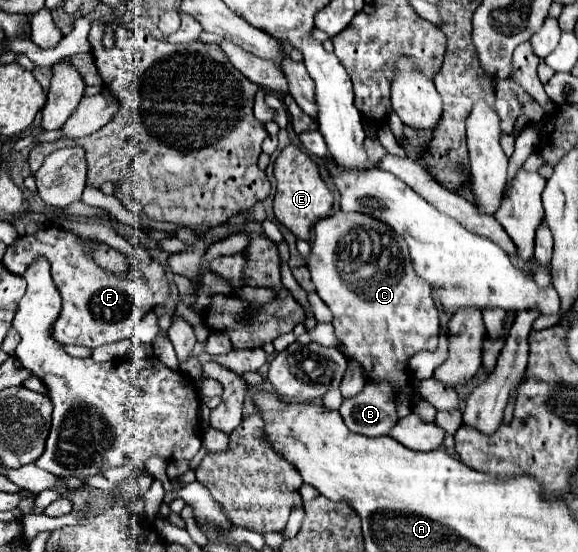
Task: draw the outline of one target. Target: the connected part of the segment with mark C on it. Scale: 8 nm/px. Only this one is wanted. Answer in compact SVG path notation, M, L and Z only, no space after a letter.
M335 213L331 217L321 219L315 225L315 243L313 253L307 259L307 267L311 271L313 265L313 285L319 297L333 313L335 337L343 347L343 355L351 361L357 361L363 369L367 381L387 381L393 391L393 403L397 407L399 417L407 417L411 413L411 393L409 385L413 375L409 369L409 359L419 351L435 351L439 339L439 309L433 301L429 285L423 279L413 275L413 265L409 257L409 249L405 239L397 235L391 227L377 219L369 219L367 215L357 213Z

